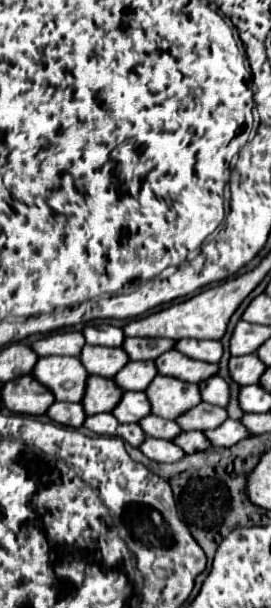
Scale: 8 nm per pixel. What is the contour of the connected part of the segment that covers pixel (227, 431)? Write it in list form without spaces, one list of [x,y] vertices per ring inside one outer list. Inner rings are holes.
[[[226,419],[226,423],[222,423],[222,427],[206,431],[204,435],[216,447],[232,447],[234,443],[246,439],[250,433],[246,433],[246,427],[242,427],[240,421]]]

